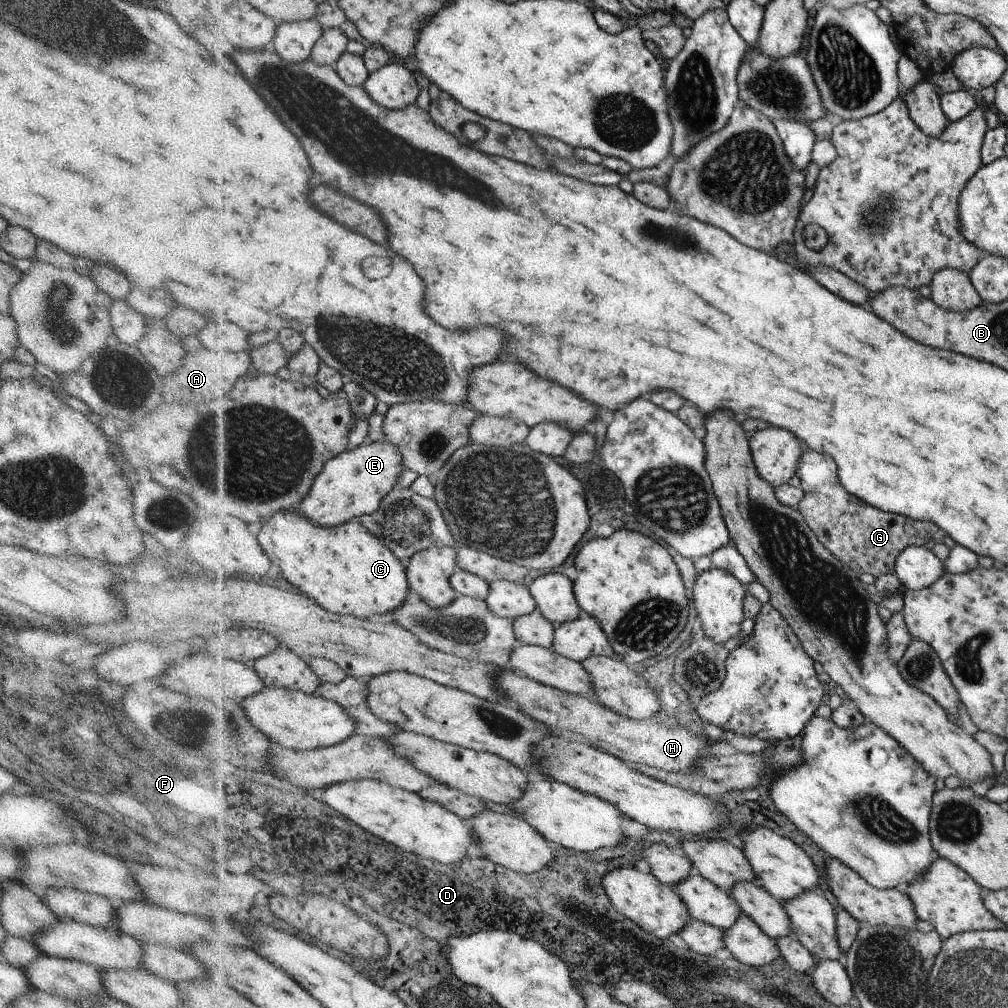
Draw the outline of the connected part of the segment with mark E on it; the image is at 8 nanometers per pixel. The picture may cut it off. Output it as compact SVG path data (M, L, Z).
M388 440L366 442L354 450L350 448L328 462L316 480L312 494L304 500L298 510L316 526L338 528L358 516L363 517L380 510L382 501L399 484L398 478L404 471L406 471L404 454L396 444Z

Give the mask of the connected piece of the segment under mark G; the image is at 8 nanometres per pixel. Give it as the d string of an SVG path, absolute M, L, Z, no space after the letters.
M805 450L797 475L801 480L801 488L805 495L803 500L799 502L798 510L806 519L807 526L815 531L816 538L840 562L846 564L857 575L866 573L872 574L874 577L880 577L881 575L892 574L895 572L895 565L898 563L899 557L902 556L903 551L908 546L923 546L930 538L940 534L938 526L932 524L932 522L920 522L904 515L889 513L860 500L860 498L856 498L856 496L852 496L840 484L836 464L826 454Z

